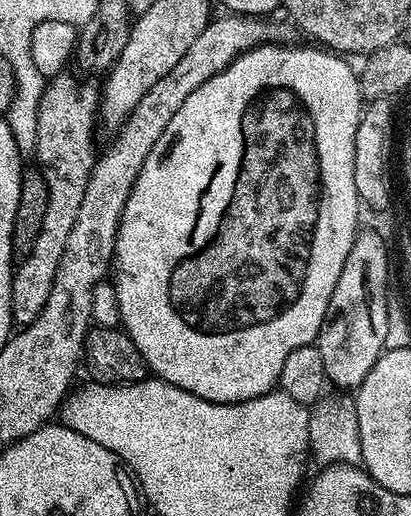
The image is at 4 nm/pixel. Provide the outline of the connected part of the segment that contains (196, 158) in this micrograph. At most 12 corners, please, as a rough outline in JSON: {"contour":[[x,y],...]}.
{"contour":[[326,48],[189,92],[113,281],[154,377],[272,393],[361,230]]}

